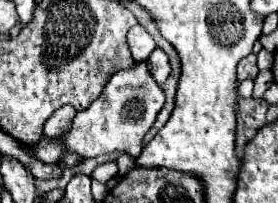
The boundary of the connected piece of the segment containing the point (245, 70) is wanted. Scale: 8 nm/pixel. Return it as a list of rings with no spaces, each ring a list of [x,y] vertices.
[[[248,54],[248,56],[242,58],[240,64],[238,64],[238,80],[240,80],[240,82],[246,80],[246,78],[254,80],[256,74],[258,74],[258,68],[256,68],[256,56],[254,56],[254,54]]]

